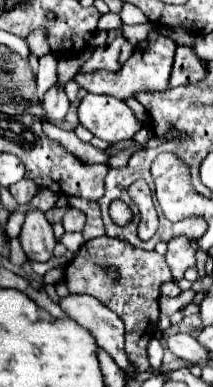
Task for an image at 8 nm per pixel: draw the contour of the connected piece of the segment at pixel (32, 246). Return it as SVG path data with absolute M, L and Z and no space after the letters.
M34 208L34 210L26 212L26 220L24 220L22 232L20 232L20 244L22 244L22 250L26 252L26 256L32 262L46 262L46 260L52 258L52 248L56 244L56 238L54 238L54 232L52 232L52 224L46 220L46 214L42 210Z

